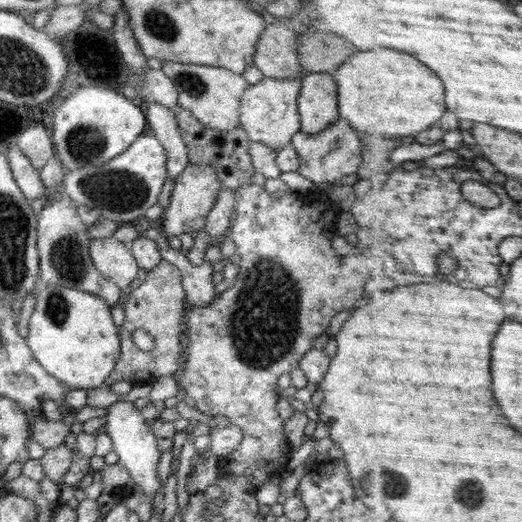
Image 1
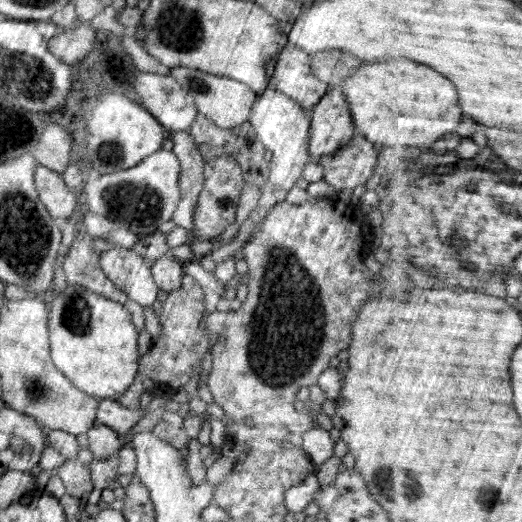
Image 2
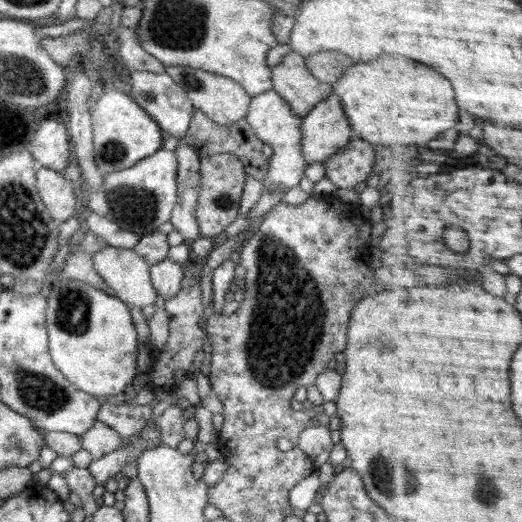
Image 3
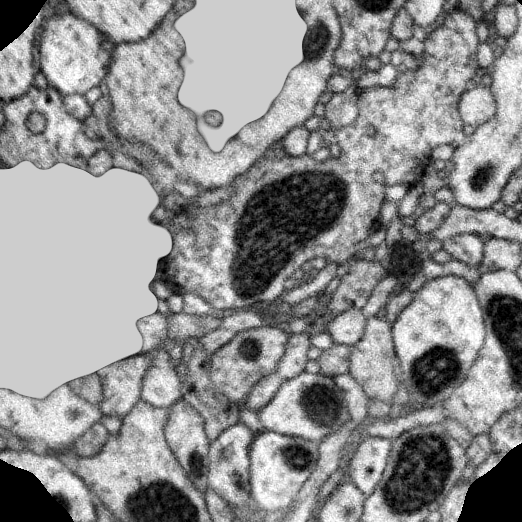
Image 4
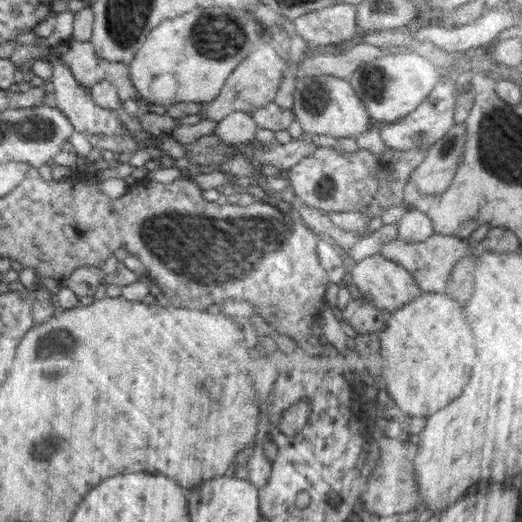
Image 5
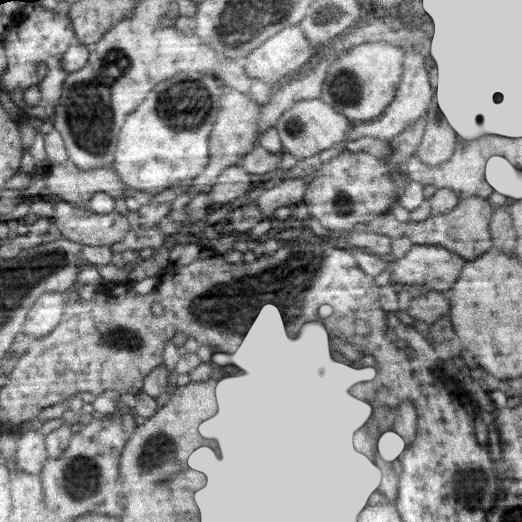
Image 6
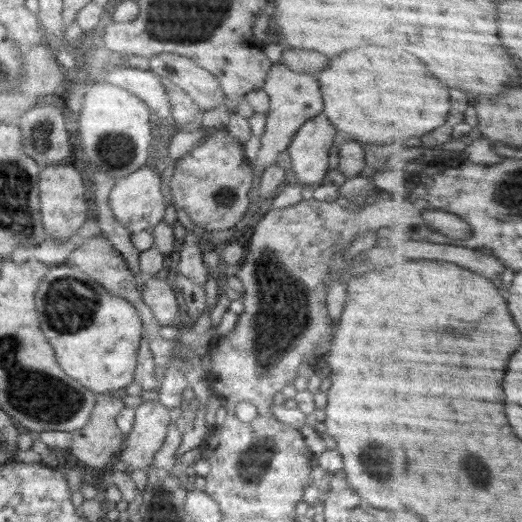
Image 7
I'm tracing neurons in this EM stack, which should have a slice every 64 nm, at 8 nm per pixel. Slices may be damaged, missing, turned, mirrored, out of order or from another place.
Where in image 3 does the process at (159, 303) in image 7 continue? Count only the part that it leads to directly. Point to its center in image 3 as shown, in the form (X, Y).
(168, 277)

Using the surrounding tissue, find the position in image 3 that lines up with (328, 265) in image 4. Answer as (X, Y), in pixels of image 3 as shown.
(220, 315)

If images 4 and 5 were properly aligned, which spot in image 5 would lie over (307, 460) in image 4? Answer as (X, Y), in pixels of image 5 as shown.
(368, 71)

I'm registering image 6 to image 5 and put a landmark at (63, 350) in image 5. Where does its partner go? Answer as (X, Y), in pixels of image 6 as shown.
(163, 456)

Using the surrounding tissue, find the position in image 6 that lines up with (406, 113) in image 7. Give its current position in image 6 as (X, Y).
(493, 339)

